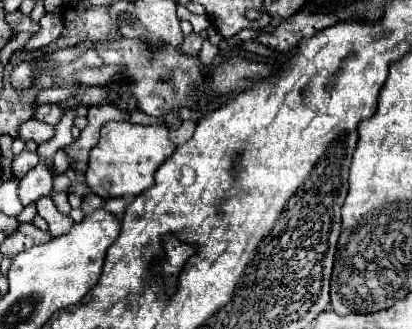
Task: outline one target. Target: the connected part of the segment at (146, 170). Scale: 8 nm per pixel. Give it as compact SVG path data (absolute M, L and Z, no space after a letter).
M128 121L106 123L100 129L100 141L90 149L86 171L88 189L104 201L112 197L136 197L154 183L156 169L174 153L176 145L170 141L170 131L164 125L134 125Z

